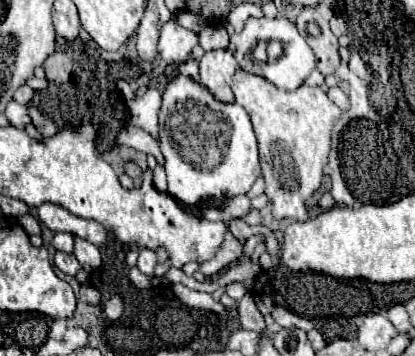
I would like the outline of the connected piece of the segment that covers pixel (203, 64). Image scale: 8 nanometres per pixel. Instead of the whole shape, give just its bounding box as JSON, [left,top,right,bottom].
[197,51,237,103]

